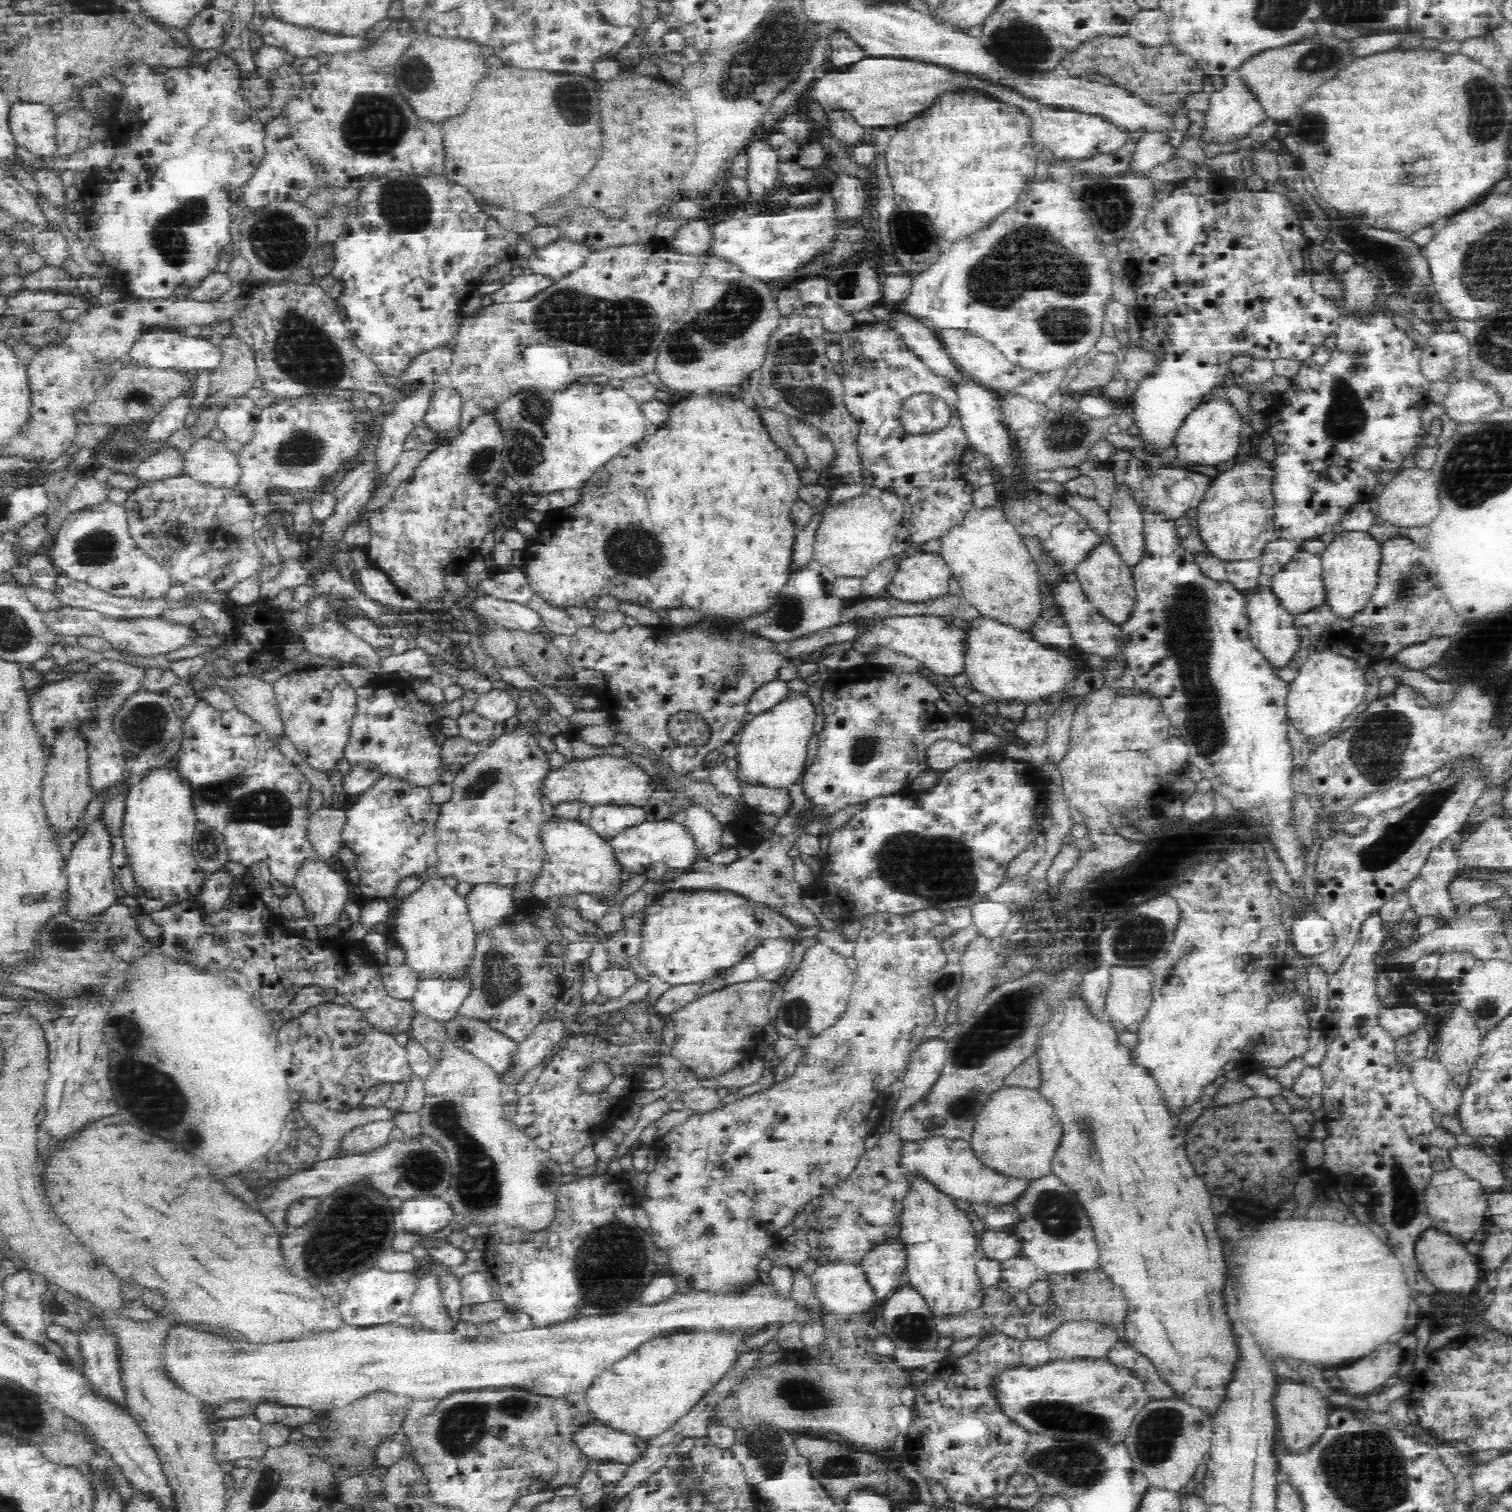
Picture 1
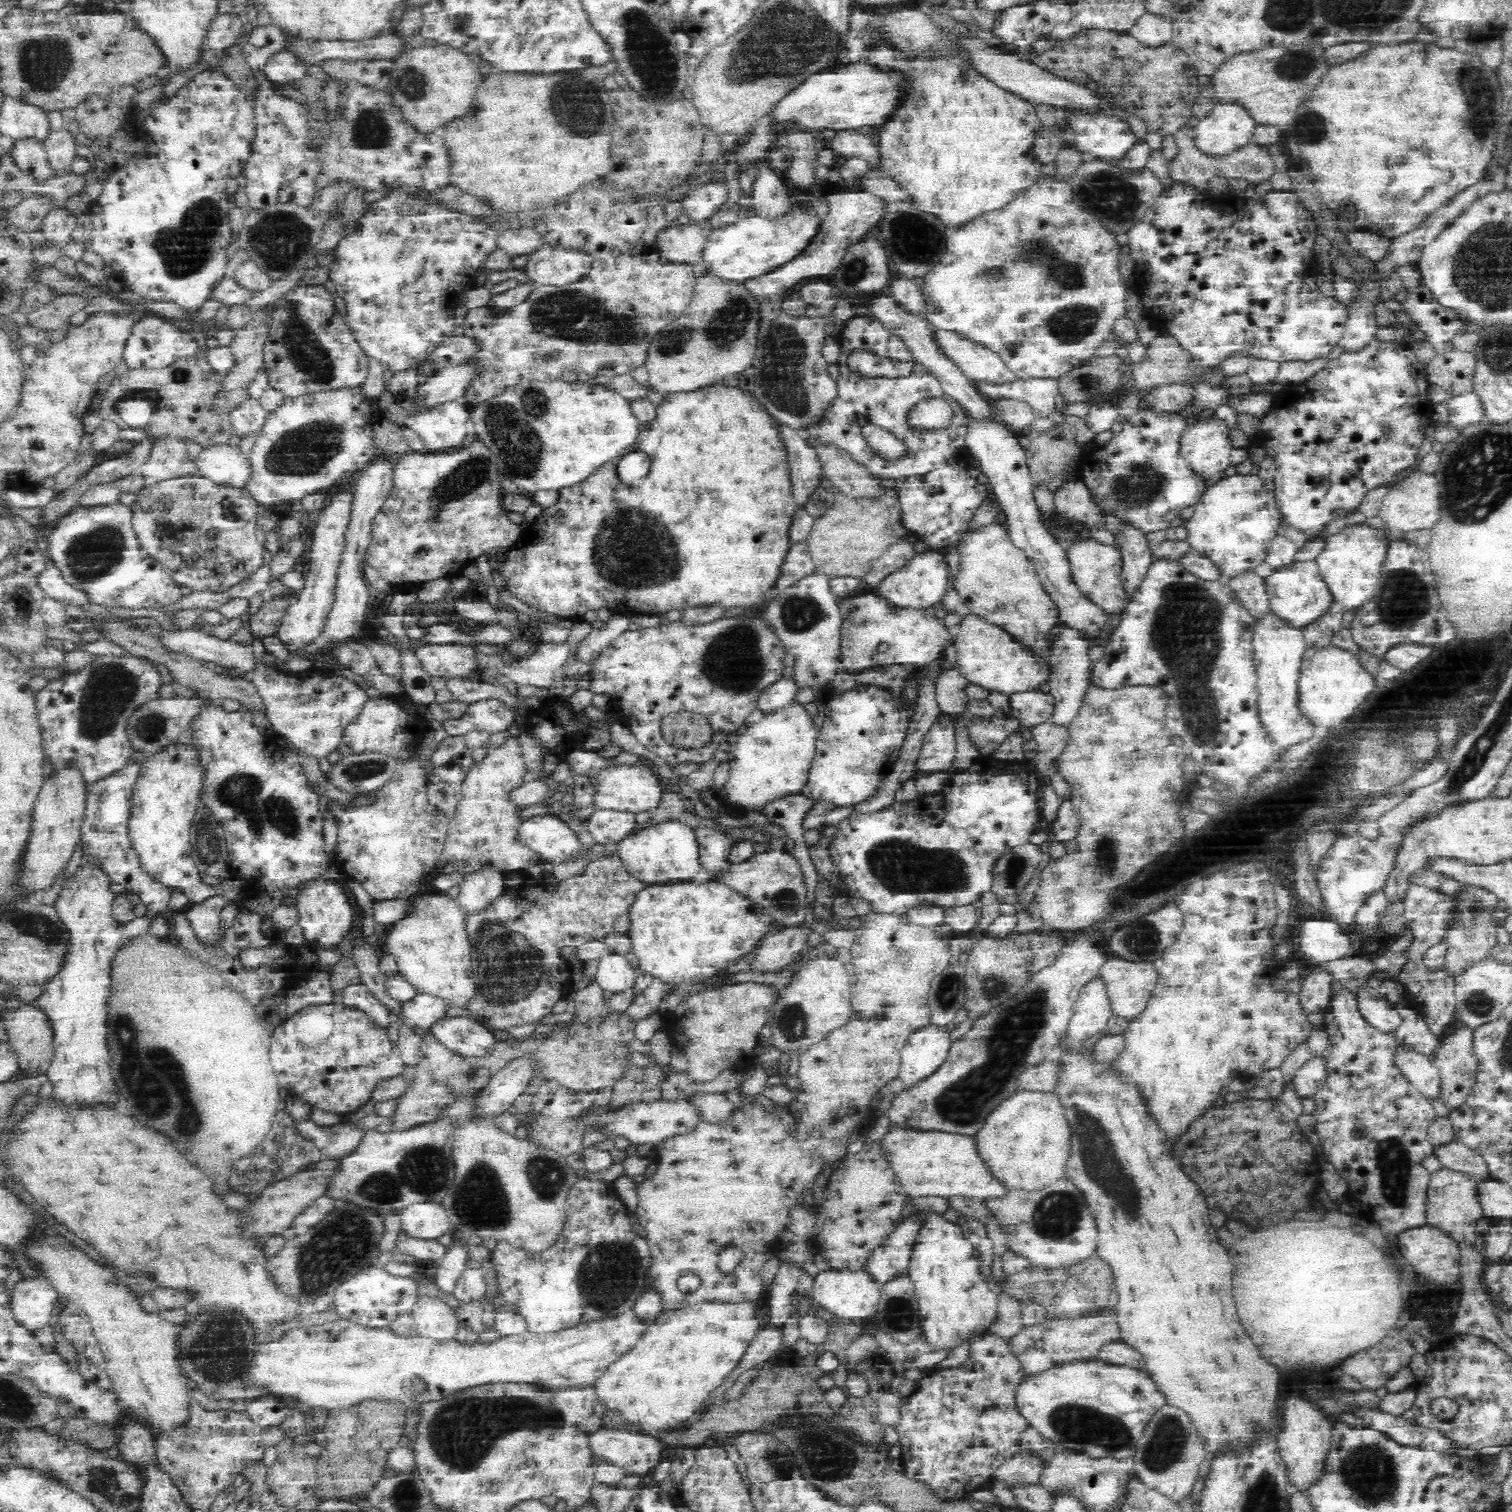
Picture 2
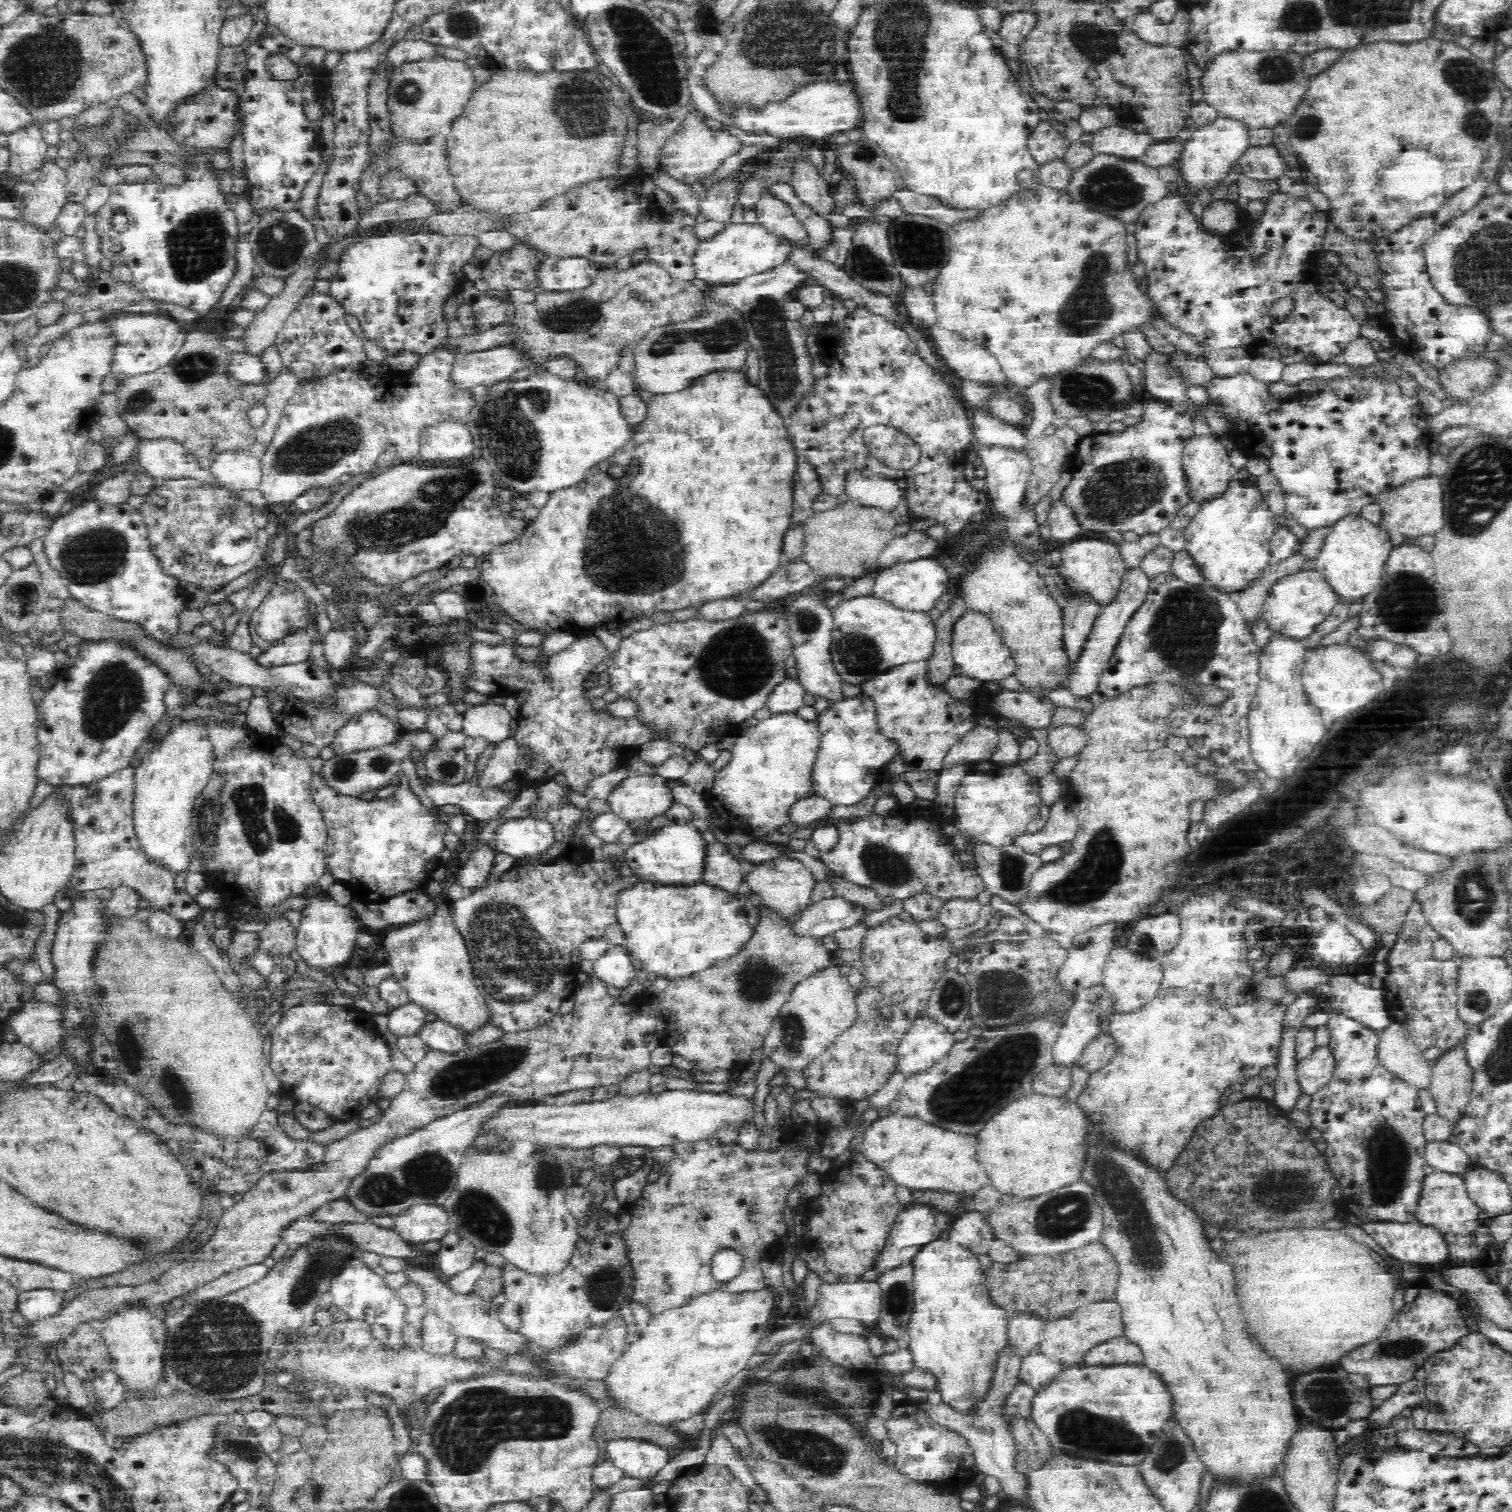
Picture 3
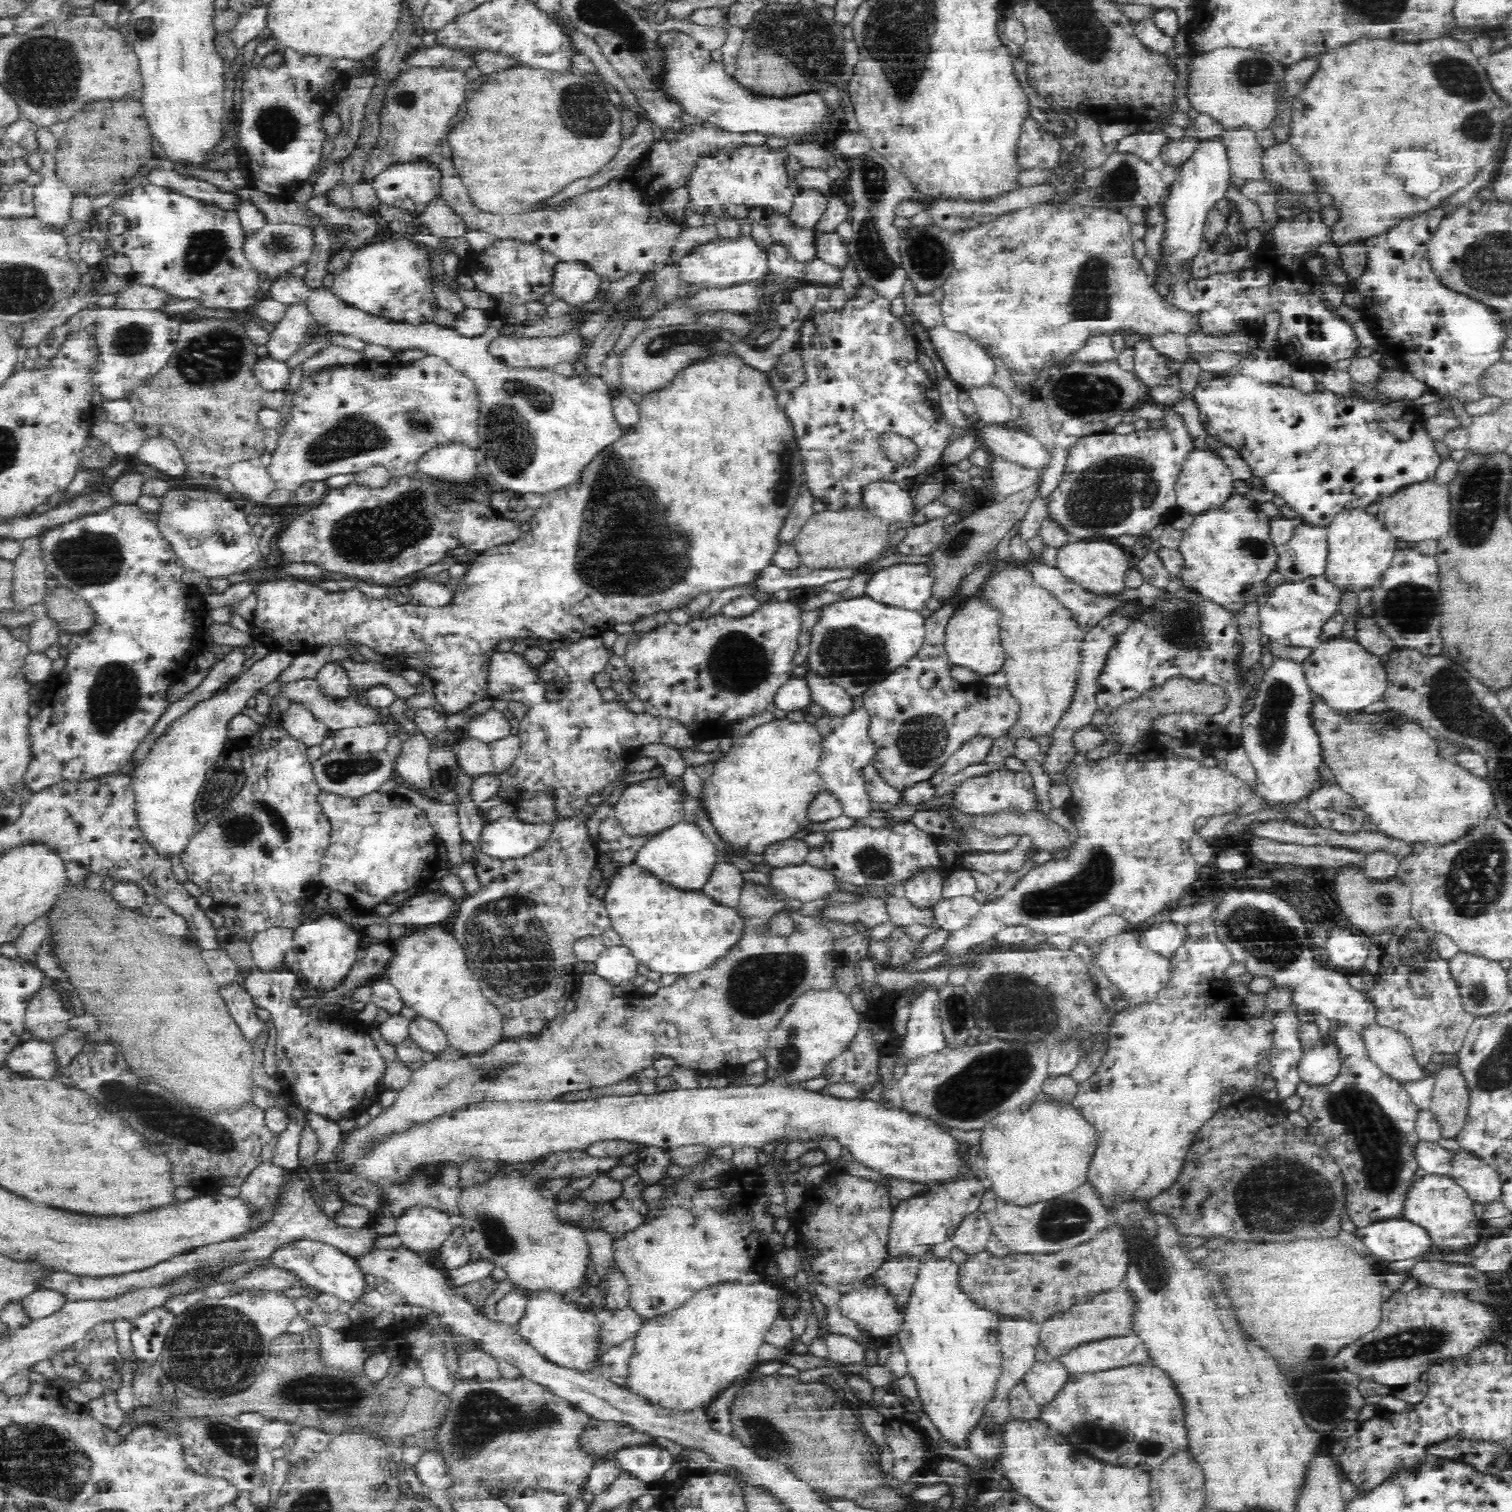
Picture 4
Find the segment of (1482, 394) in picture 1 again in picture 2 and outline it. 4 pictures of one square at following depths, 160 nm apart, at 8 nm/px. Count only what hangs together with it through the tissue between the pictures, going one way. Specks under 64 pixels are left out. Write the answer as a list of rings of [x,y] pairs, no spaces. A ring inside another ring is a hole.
[[[1470,390],[1469,393],[1453,396],[1447,402],[1449,424],[1458,431],[1466,426],[1486,420],[1484,406],[1478,394],[1473,390]]]

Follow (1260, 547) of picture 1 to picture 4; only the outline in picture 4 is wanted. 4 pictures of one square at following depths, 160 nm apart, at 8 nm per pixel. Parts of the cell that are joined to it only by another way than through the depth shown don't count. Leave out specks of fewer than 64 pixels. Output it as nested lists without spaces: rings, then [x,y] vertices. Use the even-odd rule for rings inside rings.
[[[1232,494],[1219,507],[1212,507],[1194,516],[1192,524],[1183,530],[1178,550],[1184,559],[1184,568],[1180,579],[1184,586],[1192,588],[1202,595],[1208,595],[1212,601],[1235,613],[1248,599],[1264,592],[1264,579],[1277,568],[1277,555],[1270,536],[1270,520],[1255,500],[1244,494]]]

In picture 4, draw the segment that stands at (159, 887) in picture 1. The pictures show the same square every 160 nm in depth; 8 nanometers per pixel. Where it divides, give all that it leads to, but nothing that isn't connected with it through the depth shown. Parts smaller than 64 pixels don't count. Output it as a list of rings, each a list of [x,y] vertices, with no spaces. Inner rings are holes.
[[[280,649],[270,651],[264,658],[244,669],[224,690],[197,702],[177,718],[154,741],[144,760],[132,771],[132,788],[135,794],[136,819],[140,833],[160,857],[168,862],[180,857],[190,844],[194,834],[200,830],[194,817],[195,802],[208,770],[212,768],[225,750],[226,723],[235,714],[242,713],[247,700],[284,672],[297,654]]]

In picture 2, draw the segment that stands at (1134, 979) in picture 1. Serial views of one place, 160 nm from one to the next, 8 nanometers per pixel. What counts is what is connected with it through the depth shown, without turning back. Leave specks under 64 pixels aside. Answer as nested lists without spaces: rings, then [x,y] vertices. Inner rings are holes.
[[[1109,956],[1105,964],[1100,968],[1099,976],[1104,979],[1112,1014],[1131,1021],[1133,1017],[1138,1016],[1146,1008],[1156,986],[1158,974],[1152,968],[1152,964],[1127,962]]]

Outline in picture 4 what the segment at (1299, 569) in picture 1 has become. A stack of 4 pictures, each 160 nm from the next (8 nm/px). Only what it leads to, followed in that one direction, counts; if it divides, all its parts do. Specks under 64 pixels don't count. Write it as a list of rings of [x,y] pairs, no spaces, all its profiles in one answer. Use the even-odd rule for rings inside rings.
[[[1324,575],[1311,576],[1297,581],[1288,581],[1272,588],[1259,610],[1261,632],[1278,647],[1308,647],[1311,650],[1321,645],[1319,640],[1325,622],[1338,611],[1342,592]]]

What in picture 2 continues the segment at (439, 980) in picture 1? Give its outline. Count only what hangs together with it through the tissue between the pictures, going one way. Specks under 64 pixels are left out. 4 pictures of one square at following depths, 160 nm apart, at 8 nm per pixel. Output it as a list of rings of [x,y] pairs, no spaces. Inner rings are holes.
[[[417,991],[412,1000],[401,1004],[402,1021],[418,1031],[428,1029],[442,1018],[446,1018],[448,1001],[422,991]]]

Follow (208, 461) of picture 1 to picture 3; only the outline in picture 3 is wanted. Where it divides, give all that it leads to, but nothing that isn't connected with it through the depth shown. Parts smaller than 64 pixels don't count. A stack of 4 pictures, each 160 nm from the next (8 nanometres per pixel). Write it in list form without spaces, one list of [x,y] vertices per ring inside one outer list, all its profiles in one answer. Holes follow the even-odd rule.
[[[246,450],[219,452],[211,460],[210,472],[217,484],[238,492],[258,490],[262,474],[258,458]]]

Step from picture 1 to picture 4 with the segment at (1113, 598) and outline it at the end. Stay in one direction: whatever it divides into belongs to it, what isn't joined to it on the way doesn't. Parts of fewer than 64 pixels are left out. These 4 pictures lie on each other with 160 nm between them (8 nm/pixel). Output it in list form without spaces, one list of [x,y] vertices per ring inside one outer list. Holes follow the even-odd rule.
[[[1092,539],[1071,542],[1058,549],[1055,567],[1060,569],[1066,578],[1094,594],[1115,595],[1124,590],[1124,575],[1130,568],[1130,561],[1119,544]]]

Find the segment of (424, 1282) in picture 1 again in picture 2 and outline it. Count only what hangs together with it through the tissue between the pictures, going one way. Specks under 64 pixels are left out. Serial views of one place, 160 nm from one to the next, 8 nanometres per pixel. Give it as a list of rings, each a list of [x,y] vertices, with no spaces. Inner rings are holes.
[[[422,1295],[414,1303],[412,1322],[422,1336],[435,1340],[452,1340],[460,1326],[455,1310],[434,1295]]]

